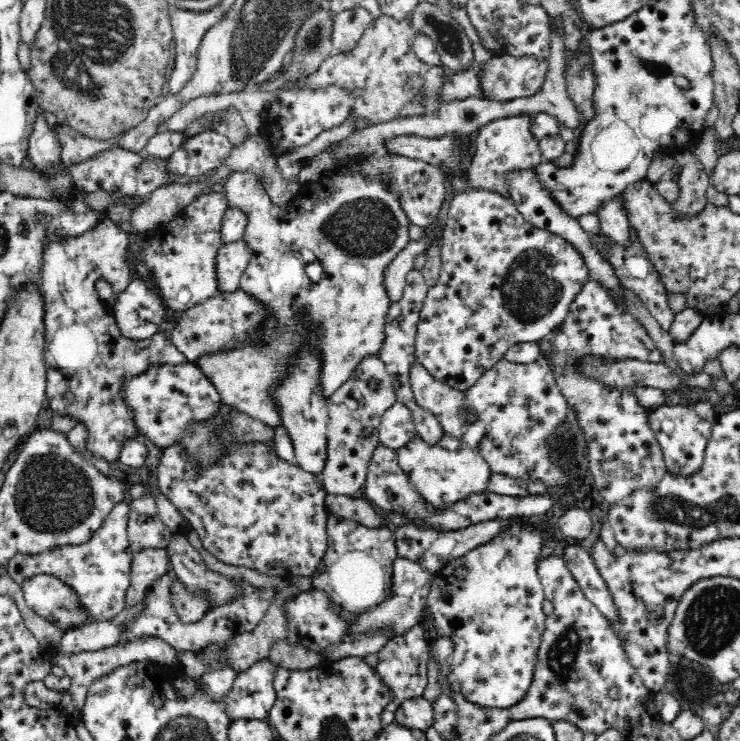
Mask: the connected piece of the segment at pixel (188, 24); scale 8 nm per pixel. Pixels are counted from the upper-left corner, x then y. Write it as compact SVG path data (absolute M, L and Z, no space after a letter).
M220 4L208 11L192 12L184 9L171 9L170 21L174 29L176 58L168 80L169 94L178 94L187 82L198 72L198 50L204 33L219 21L228 7Z

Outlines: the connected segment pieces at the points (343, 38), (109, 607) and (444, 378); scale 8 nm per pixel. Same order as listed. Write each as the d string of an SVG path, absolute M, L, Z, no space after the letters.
M354 7L353 9L344 9L337 13L332 13L332 32L331 41L335 50L346 52L350 48L356 46L356 41L362 36L364 29L371 20L369 11L362 7Z
M128 502L116 504L105 524L94 532L94 536L88 542L84 542L80 546L54 548L54 550L42 552L40 555L16 554L8 564L7 574L19 585L34 576L56 575L78 591L80 601L86 605L86 609L90 613L88 621L112 618L112 615L120 612L125 605L127 590L131 583L134 550L128 540L128 514L130 514Z
M468 190L468 192L460 192L460 194L456 194L454 198L449 200L444 215L444 225L440 230L440 236L442 238L440 278L438 278L436 284L427 288L426 298L424 298L417 324L414 342L415 355L418 361L437 380L445 383L451 391L466 393L476 385L476 382L484 376L486 371L490 370L499 360L504 359L505 352L511 346L520 344L521 342L539 342L544 338L550 338L552 329L564 321L566 314L570 312L570 304L576 298L576 293L580 290L582 284L586 282L590 270L586 267L584 259L580 257L575 246L567 238L528 222L523 218L523 214L518 211L513 201L495 192L490 192L489 190Z

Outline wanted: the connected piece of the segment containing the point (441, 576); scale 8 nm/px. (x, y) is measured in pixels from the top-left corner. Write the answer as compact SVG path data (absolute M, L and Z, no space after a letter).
M510 517L510 526L504 527L495 537L480 543L476 548L464 553L464 556L456 557L448 561L440 570L433 573L432 582L429 584L429 593L425 604L425 617L421 619L421 623L431 626L438 636L446 636L453 642L453 653L447 669L445 677L451 685L451 690L456 694L460 694L470 703L476 703L478 707L486 707L493 709L510 708L524 700L532 680L534 680L534 668L536 668L536 660L538 660L538 652L543 640L543 632L545 629L546 614L542 611L544 606L542 602L546 599L544 589L538 576L538 564L540 556L542 556L542 536L538 532L538 528L534 526L529 517Z

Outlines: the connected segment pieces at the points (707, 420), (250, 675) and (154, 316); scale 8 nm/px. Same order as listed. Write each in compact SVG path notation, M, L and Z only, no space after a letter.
M674 401L660 408L651 410L648 424L655 432L656 439L664 453L665 467L687 475L696 472L704 460L704 449L708 442L714 420L718 417L714 406L706 401L693 404L681 404Z
M268 658L260 660L246 672L237 673L231 689L225 694L226 711L231 720L264 720L276 698L273 674L276 665Z
M134 278L134 281L126 288L126 291L115 296L116 307L114 315L120 332L127 339L145 339L150 338L158 332L160 326L168 323L165 320L167 313L162 300L157 293L149 290L145 283Z

